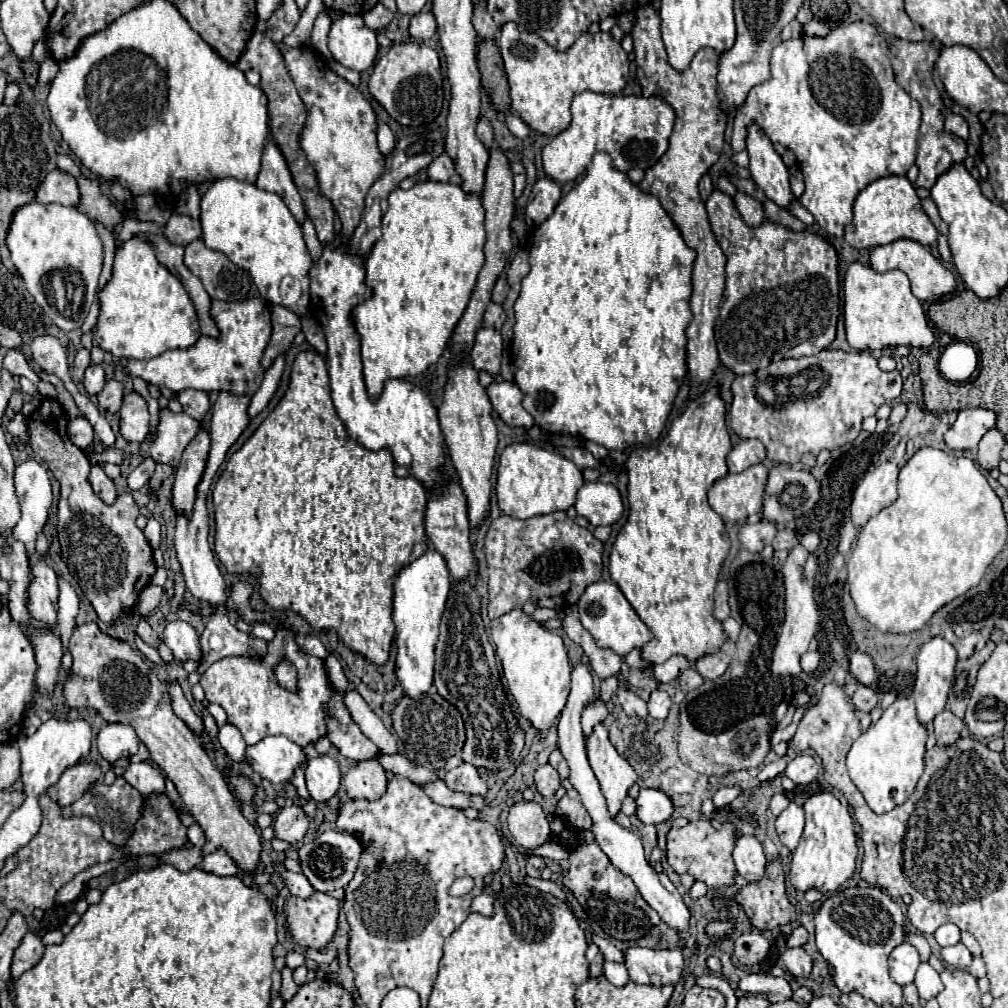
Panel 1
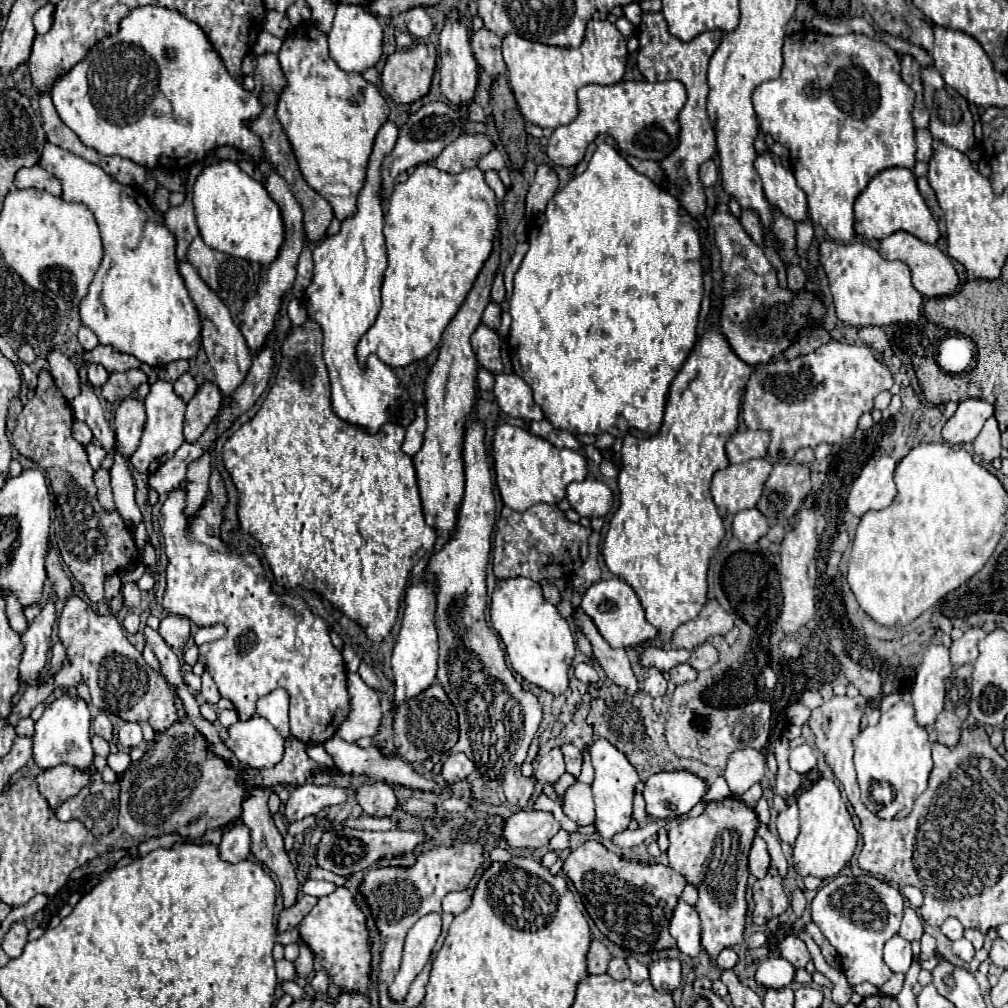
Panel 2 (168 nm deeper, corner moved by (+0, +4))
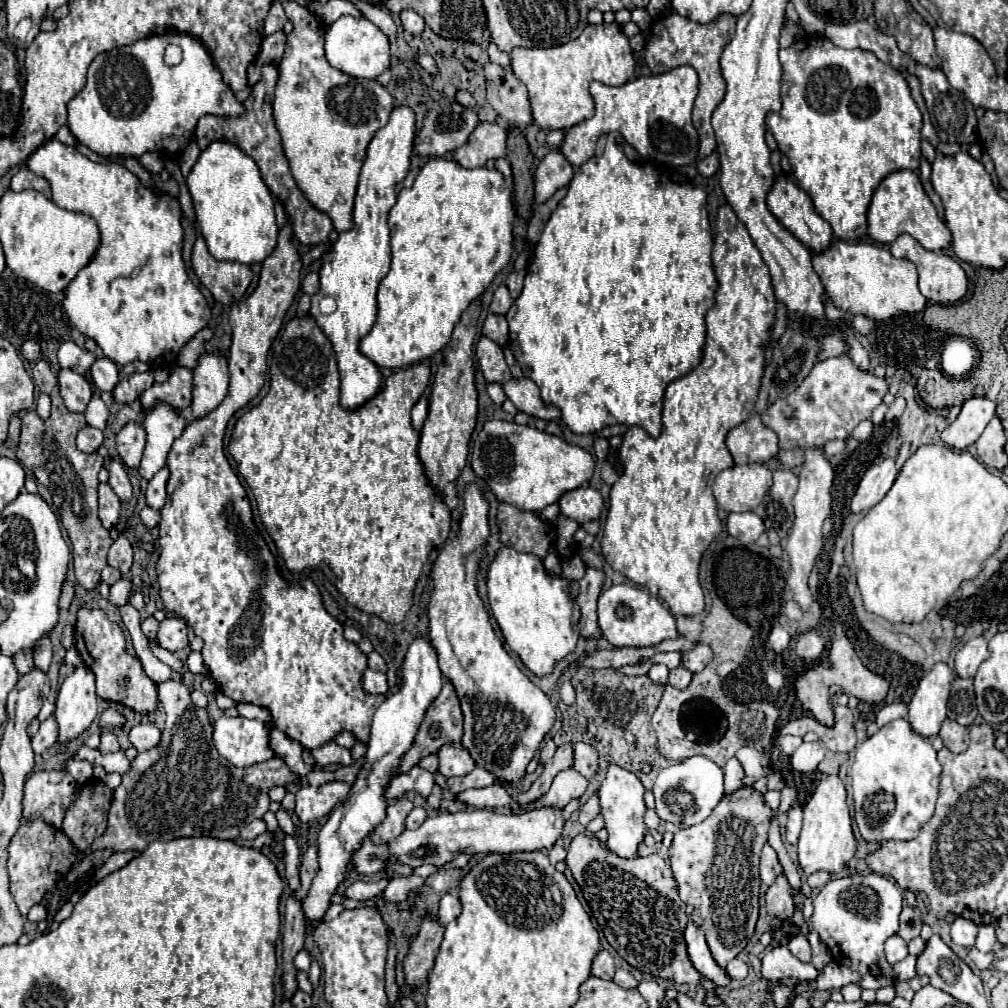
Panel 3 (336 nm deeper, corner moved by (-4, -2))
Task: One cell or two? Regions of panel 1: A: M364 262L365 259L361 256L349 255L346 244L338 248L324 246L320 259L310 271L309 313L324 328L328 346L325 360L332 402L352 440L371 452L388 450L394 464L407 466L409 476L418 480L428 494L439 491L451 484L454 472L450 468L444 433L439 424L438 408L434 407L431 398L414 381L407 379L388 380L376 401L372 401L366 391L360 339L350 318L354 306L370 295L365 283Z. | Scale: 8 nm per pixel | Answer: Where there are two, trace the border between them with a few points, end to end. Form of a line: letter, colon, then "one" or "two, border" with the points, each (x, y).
A: one

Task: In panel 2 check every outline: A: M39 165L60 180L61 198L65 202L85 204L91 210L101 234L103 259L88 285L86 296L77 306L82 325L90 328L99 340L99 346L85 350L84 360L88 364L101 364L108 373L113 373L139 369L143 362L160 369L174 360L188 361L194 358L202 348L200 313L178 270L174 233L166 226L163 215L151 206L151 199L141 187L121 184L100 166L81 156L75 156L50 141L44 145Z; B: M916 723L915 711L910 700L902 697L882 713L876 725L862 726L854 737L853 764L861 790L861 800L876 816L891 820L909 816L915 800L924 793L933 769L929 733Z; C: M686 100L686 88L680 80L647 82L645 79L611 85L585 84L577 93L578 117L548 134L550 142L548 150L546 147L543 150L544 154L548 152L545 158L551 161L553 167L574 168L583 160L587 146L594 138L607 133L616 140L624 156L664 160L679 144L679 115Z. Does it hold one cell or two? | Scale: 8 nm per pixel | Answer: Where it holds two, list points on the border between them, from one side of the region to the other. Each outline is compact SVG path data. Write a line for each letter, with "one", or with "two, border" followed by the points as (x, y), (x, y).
A: two, border (99, 345), (110, 345), (121, 352), (131, 354), (140, 363)
B: one
C: one

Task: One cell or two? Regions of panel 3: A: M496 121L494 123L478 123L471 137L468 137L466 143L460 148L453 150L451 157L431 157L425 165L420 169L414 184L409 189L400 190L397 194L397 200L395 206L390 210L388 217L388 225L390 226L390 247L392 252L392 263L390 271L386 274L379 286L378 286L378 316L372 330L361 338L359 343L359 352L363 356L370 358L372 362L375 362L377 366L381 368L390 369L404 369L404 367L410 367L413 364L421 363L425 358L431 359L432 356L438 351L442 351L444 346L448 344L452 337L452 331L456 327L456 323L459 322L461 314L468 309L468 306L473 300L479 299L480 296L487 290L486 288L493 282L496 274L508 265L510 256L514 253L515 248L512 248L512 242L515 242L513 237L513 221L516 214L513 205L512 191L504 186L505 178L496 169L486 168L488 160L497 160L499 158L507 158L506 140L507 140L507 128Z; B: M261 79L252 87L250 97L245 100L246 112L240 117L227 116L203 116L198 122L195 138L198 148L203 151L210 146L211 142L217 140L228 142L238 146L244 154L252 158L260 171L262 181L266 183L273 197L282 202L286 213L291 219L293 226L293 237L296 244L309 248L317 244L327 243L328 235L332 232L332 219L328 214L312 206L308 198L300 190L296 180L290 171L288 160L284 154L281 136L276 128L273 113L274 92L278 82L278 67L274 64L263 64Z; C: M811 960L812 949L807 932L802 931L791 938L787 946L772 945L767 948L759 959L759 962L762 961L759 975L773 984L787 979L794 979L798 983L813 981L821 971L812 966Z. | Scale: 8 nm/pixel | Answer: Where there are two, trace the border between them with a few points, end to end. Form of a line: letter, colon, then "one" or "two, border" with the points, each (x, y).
A: two, border (451, 156), (463, 167), (475, 168), (485, 165)
B: one
C: two, border (787, 946), (787, 949), (793, 955), (801, 961), (809, 963)

